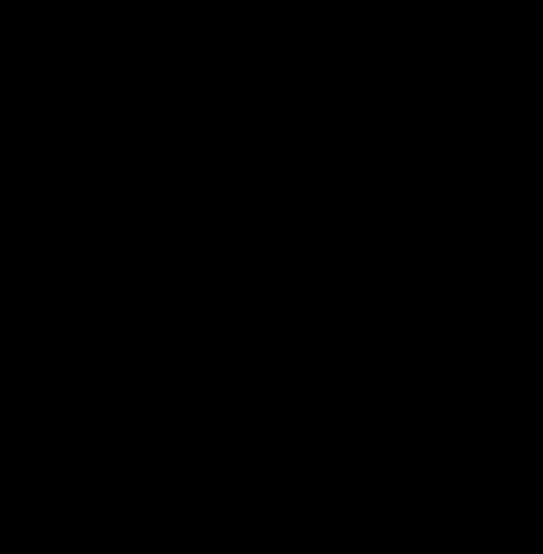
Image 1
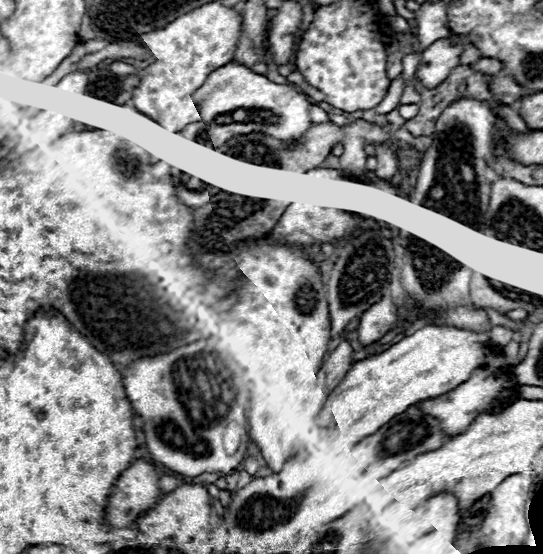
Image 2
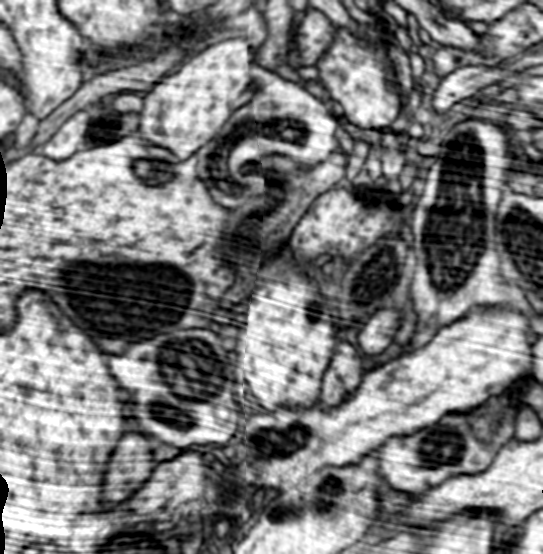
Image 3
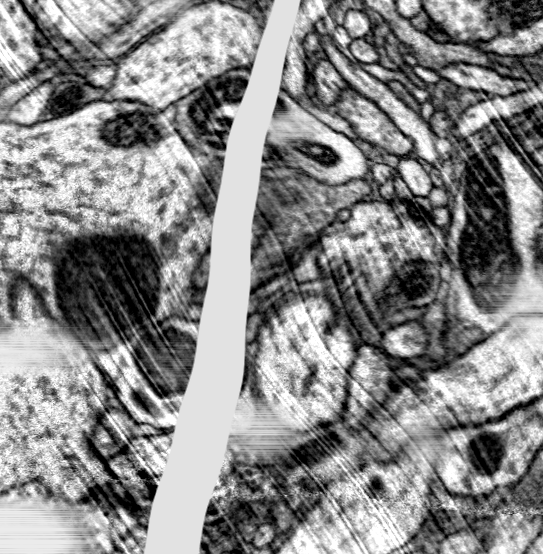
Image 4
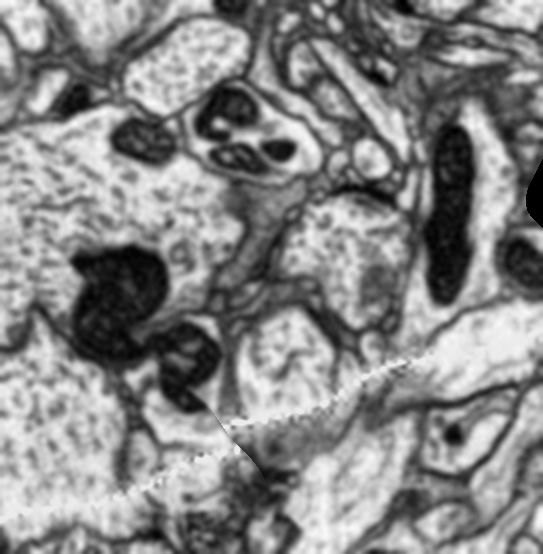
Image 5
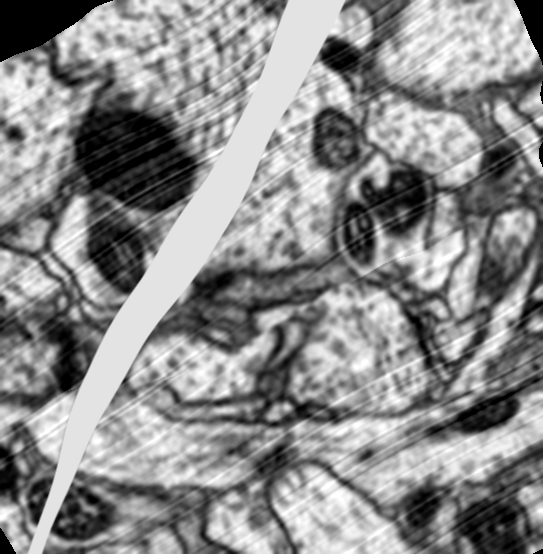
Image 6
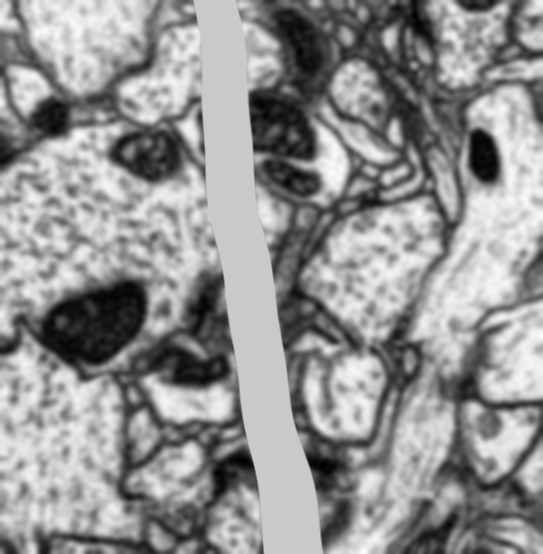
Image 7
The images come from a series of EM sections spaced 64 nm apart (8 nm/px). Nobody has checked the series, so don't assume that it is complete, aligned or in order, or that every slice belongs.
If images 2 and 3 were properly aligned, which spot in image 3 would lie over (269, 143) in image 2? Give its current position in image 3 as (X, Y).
(289, 159)

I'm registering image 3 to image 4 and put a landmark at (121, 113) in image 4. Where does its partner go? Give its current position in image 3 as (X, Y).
(153, 154)

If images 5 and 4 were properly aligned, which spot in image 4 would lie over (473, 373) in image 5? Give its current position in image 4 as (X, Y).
(514, 385)

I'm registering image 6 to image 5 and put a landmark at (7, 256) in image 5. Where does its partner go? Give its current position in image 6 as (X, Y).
(171, 21)

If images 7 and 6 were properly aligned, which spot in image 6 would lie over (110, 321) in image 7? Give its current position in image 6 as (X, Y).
(130, 172)

